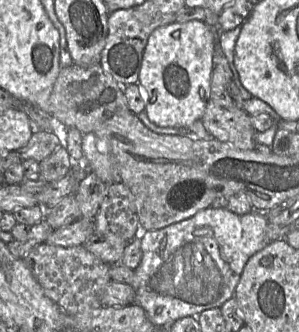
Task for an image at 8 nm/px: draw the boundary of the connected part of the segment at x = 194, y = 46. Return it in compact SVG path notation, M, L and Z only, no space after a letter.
M200 20L173 22L149 36L139 71L149 120L160 127L185 128L201 120L210 98L213 57L217 49L216 28Z

